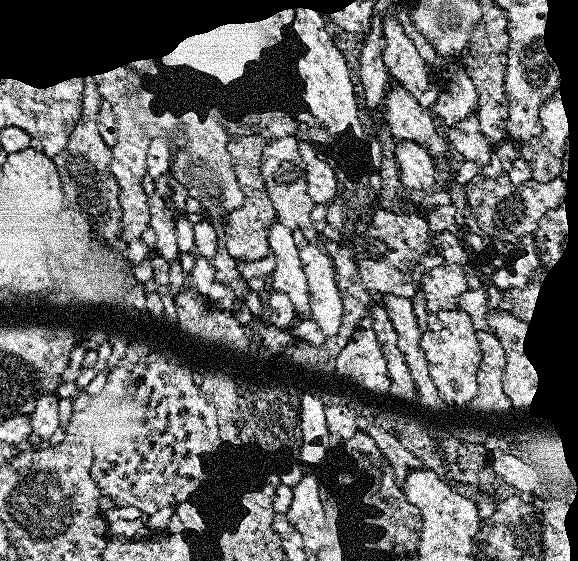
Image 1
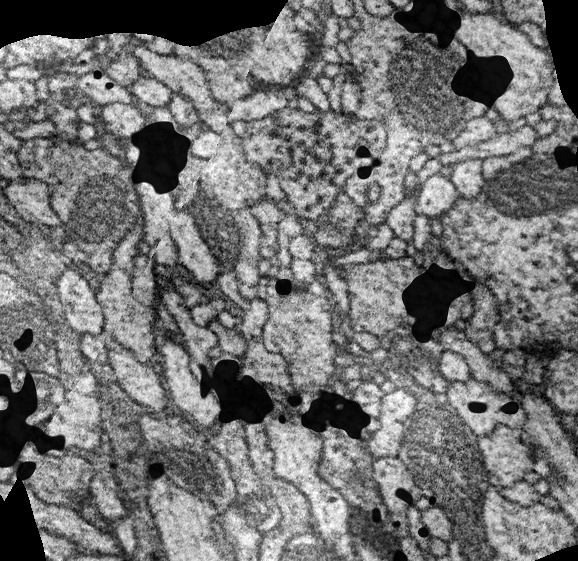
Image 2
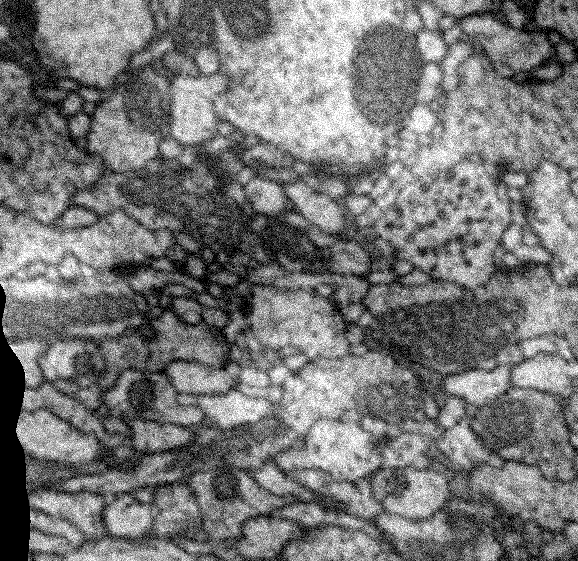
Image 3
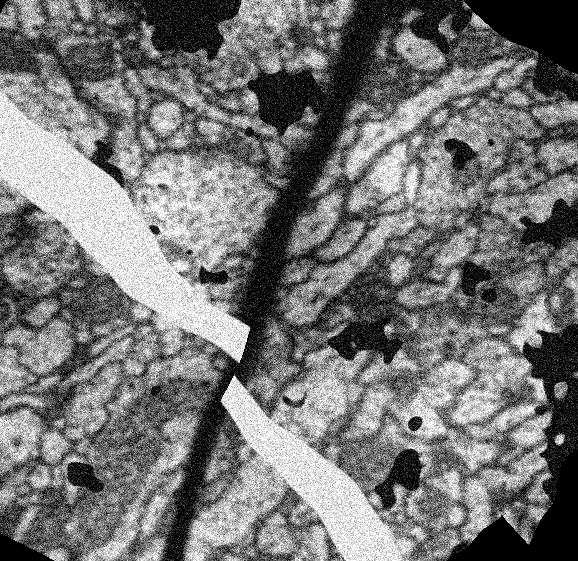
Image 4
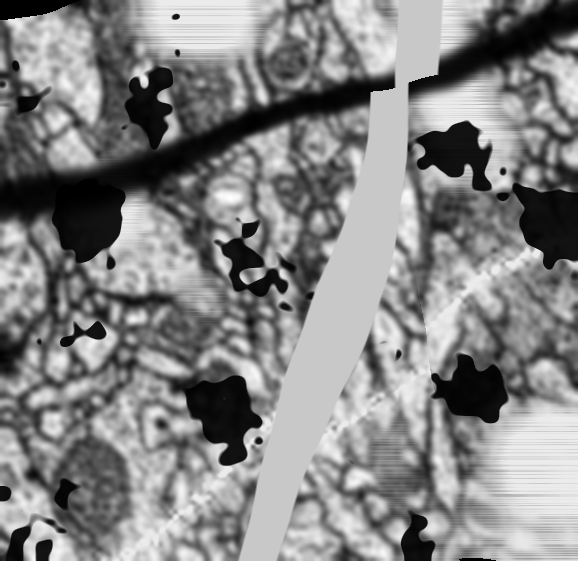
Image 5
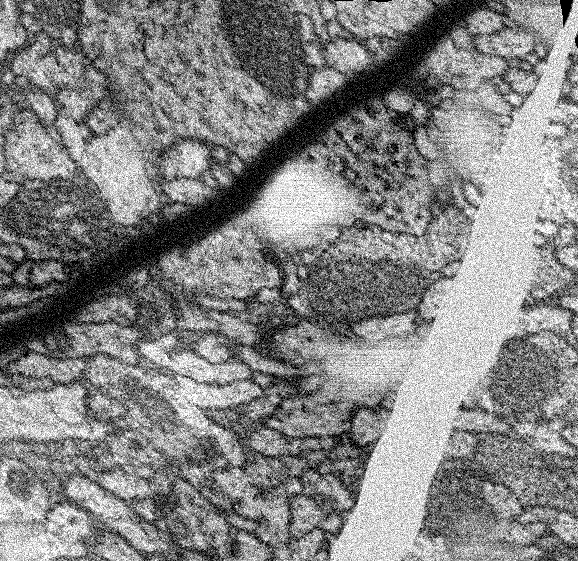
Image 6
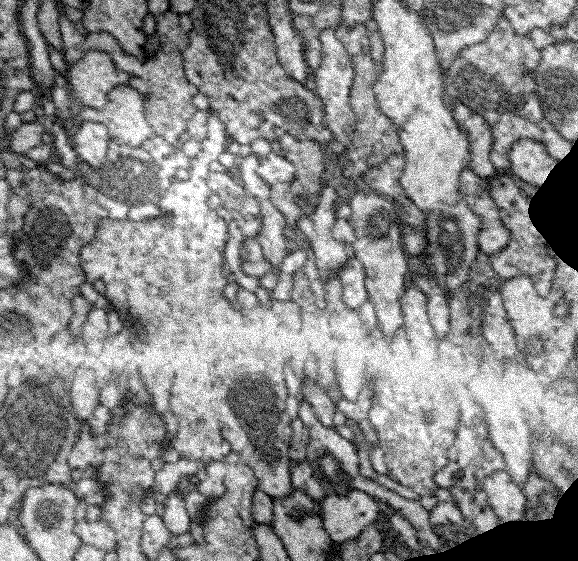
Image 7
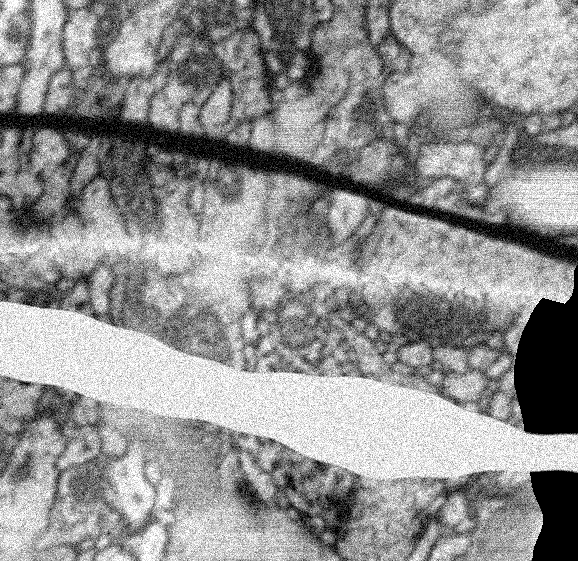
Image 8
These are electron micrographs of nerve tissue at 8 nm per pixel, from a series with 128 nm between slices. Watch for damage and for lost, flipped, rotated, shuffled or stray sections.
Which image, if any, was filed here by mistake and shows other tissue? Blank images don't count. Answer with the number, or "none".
none

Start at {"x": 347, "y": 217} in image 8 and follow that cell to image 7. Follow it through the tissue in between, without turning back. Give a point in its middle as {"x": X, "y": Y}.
{"x": 90, "y": 143}

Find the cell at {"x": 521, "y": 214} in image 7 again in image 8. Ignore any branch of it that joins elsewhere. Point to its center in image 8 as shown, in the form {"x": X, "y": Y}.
{"x": 3, "y": 233}

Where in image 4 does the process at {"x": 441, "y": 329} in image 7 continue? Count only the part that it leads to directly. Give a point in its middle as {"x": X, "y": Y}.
{"x": 416, "y": 295}

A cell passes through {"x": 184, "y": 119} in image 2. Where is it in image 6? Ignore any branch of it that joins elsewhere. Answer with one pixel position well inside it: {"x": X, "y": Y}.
{"x": 572, "y": 258}

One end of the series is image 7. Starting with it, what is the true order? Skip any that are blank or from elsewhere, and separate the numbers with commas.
7, 4, 5, 2, 6, 1, 3, 8

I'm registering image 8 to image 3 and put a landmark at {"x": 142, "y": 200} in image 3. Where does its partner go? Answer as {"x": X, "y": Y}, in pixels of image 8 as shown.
{"x": 355, "y": 105}

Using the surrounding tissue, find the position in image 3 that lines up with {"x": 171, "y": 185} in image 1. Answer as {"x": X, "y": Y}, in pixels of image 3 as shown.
{"x": 141, "y": 278}

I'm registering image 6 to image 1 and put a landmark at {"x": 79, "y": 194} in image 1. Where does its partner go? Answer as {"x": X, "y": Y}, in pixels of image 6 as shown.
{"x": 68, "y": 208}

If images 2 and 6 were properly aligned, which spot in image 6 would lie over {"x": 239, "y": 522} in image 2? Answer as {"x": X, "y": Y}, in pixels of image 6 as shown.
{"x": 43, "y": 361}

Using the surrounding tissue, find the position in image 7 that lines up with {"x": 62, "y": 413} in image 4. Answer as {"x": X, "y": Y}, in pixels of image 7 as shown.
{"x": 154, "y": 33}

